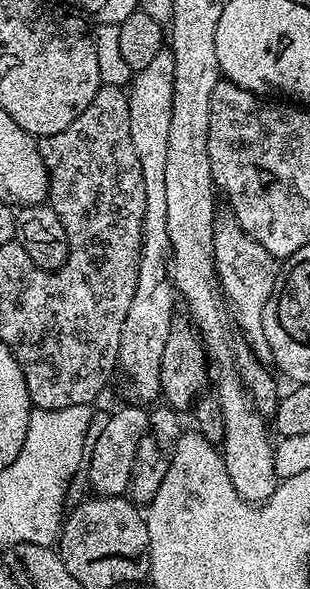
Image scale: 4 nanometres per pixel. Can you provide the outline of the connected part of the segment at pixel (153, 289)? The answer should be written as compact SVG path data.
M169 50L158 52L144 70L133 73L128 85L128 127L132 129L132 146L136 146L136 158L140 161L140 178L144 178L144 226L136 290L132 294L132 306L128 306L128 318L124 318L124 330L120 330L118 368L126 375L127 390L142 400L159 399L160 358L164 358L168 334L176 323L176 293L170 278L170 255L174 251L168 238L167 201L168 130L172 126L173 93L174 56Z

